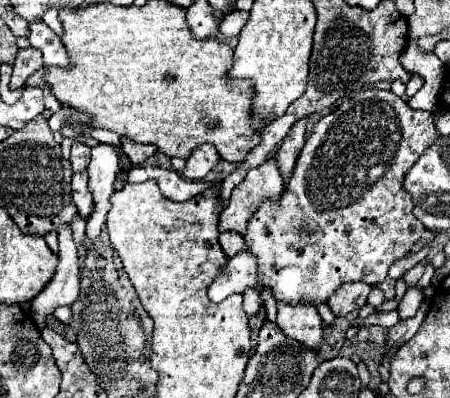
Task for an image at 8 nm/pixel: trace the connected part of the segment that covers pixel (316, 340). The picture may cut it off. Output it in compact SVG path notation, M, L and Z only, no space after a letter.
M278 302L276 324L284 330L286 336L300 342L308 350L318 352L322 342L322 318L314 306L310 304L290 306Z

